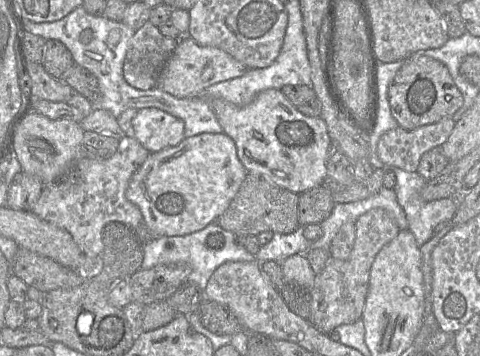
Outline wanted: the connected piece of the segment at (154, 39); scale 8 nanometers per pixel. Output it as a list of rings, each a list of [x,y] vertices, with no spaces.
[[[149,21],[129,41],[123,65],[125,81],[138,90],[157,87],[159,76],[179,39],[163,36]]]

